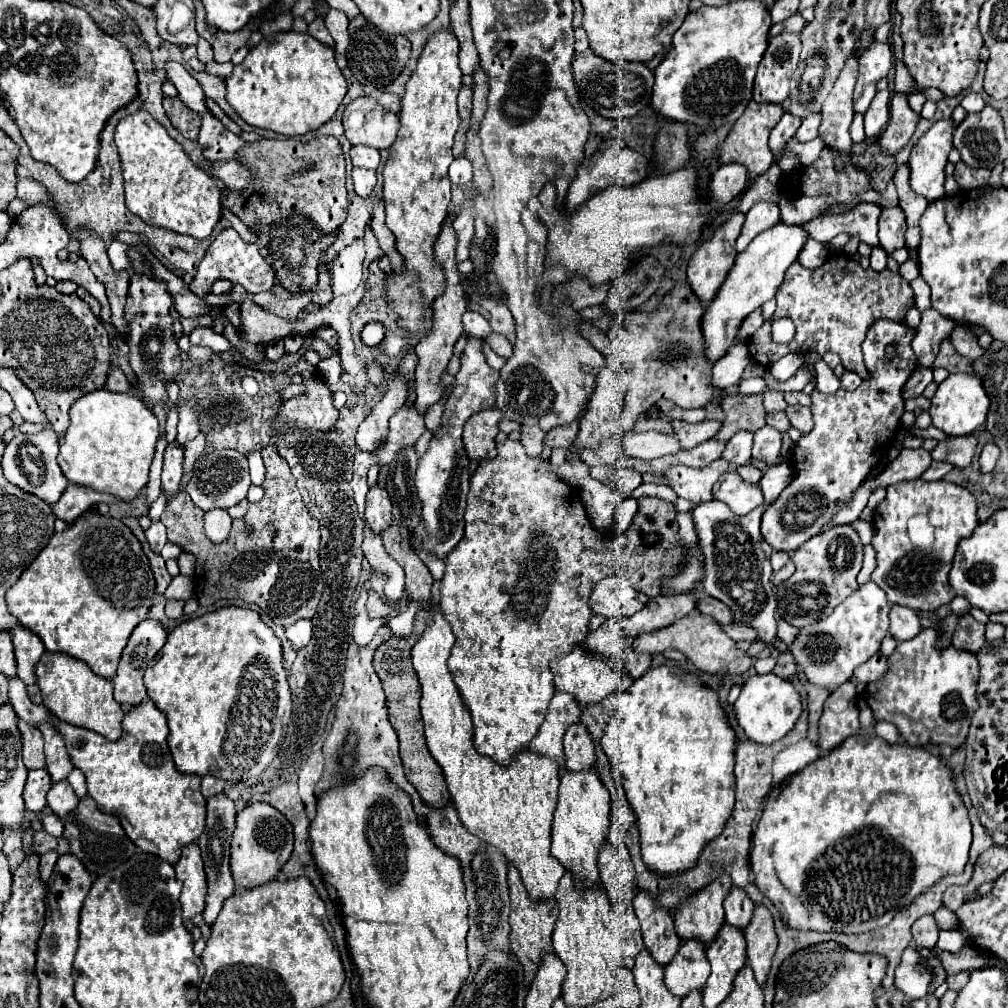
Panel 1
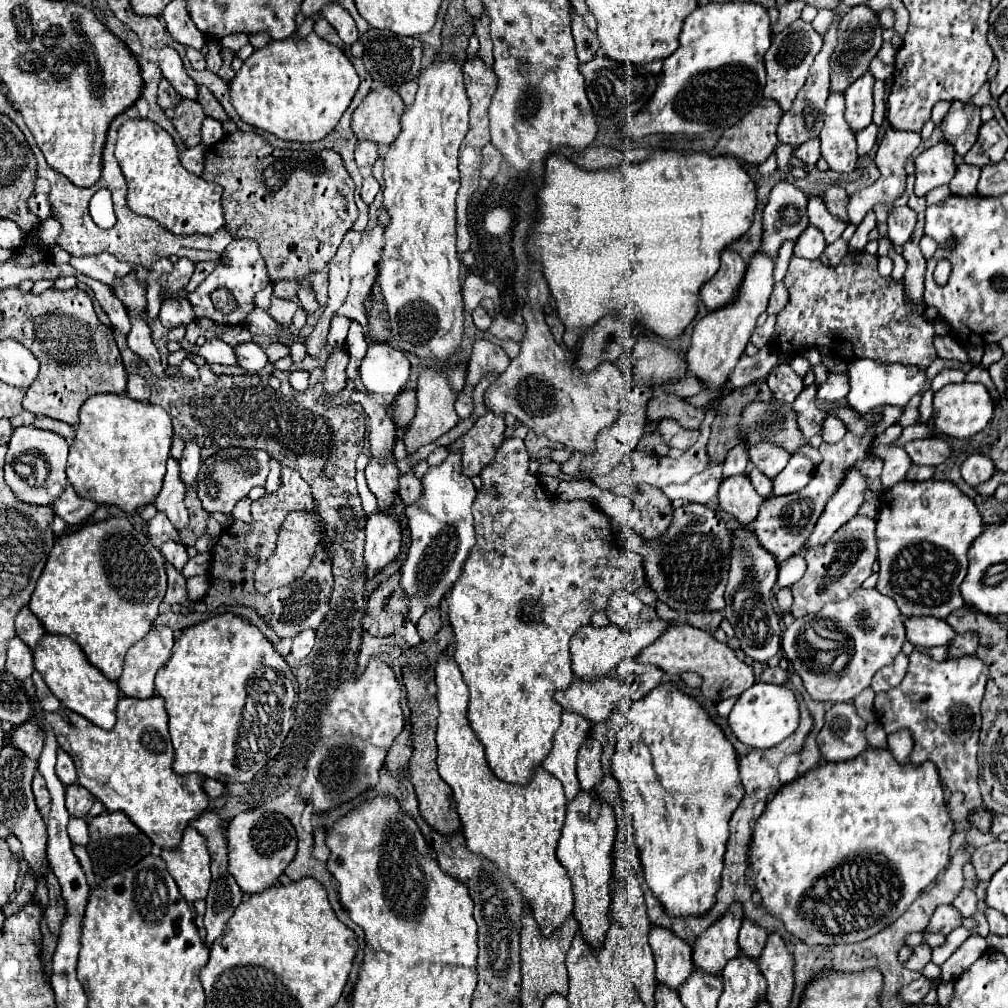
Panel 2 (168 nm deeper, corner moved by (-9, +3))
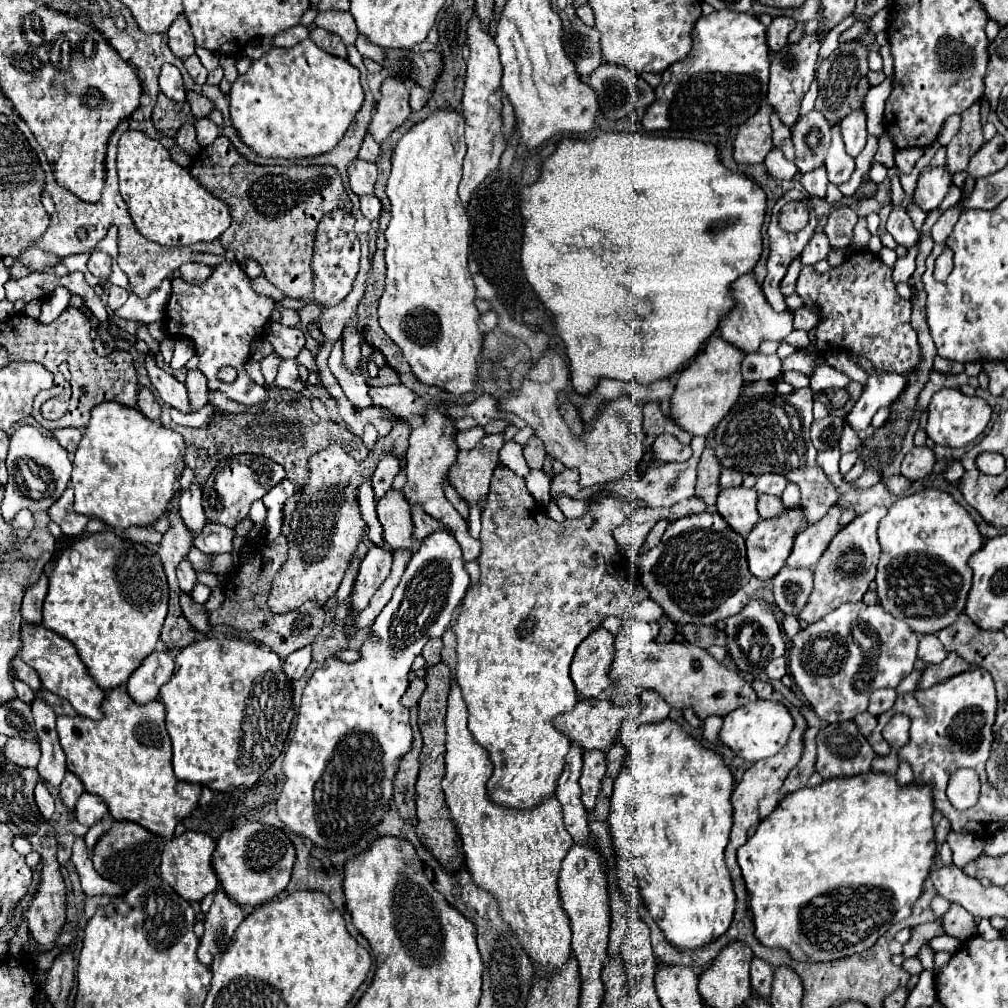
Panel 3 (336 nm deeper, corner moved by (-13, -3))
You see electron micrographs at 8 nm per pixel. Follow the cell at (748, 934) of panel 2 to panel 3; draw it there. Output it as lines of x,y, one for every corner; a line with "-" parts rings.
753,957
753,961
751,961
751,987
753,987
753,991
767,999
771,995
771,981
773,981
773,967
767,961

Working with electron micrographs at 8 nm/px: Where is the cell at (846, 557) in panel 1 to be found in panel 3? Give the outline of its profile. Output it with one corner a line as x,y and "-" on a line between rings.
871,507
867,513
853,519
847,527
843,527
833,541
829,543
829,549
821,555
821,561
815,567
815,587
809,595
807,605
797,615
801,621
813,623
821,615
829,613
831,609
837,609
841,603
847,601
861,601
861,597
867,593
869,583
875,579
877,563
879,563
879,543
877,543
877,529
881,519
887,515
887,507

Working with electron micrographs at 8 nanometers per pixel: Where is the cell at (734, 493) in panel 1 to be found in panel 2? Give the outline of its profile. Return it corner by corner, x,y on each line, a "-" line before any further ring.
735,475
721,481
719,487
719,507
733,515
739,523
749,525
755,521
765,499
757,495
747,475

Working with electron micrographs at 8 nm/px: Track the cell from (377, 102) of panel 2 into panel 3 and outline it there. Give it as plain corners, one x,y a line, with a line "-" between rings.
387,77
381,85
381,99
377,101
377,109
371,117
367,133
377,143
383,143
391,135
391,131
407,121
409,115
409,89
405,87
405,83

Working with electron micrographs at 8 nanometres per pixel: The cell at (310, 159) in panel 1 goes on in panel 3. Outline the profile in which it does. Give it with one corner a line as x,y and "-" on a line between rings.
219,135
213,145
203,147
189,171
231,209
231,227
221,235
223,247
231,251
237,261
259,261
265,277
285,297
309,297
315,283
313,241
317,225
333,209
347,213
353,209
339,171
333,165
255,165
249,163
225,135

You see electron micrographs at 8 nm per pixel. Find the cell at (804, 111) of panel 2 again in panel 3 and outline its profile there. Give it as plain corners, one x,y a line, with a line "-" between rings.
809,111
801,115
791,127
791,139
795,147
795,165
801,173
817,169
825,163
825,153
829,149
829,121
819,111

